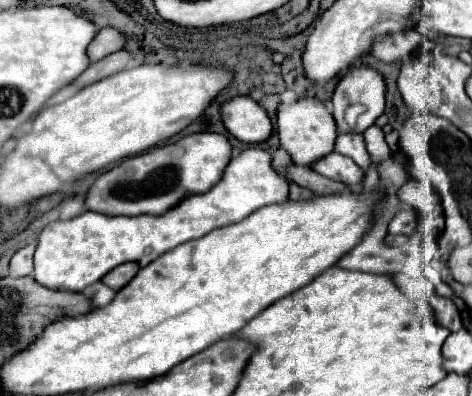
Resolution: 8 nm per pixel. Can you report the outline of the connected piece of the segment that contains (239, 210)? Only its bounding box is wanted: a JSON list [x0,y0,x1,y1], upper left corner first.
[33,148,289,292]

